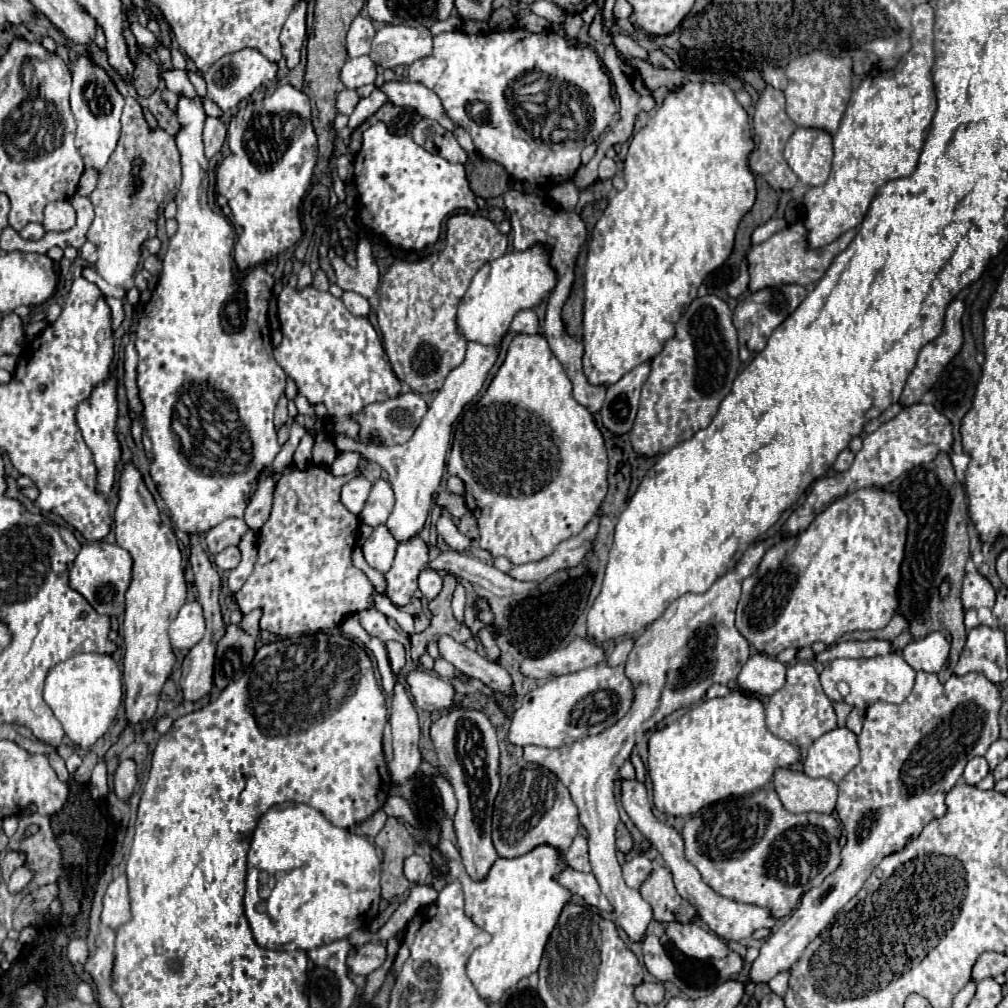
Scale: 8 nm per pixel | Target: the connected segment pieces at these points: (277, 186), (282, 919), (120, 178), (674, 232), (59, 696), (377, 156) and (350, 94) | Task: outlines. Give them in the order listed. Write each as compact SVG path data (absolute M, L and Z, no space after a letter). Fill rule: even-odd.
M281 85L271 97L265 97L259 107L243 105L229 123L227 141L231 155L217 165L217 191L227 197L235 223L243 227L235 243L235 263L241 271L245 271L247 267L275 259L285 249L295 246L303 235L301 199L312 185L318 157L317 137L311 127L309 97L291 85Z
M281 803L281 805L273 805L261 819L259 825L253 833L253 841L251 841L251 849L247 853L247 889L245 889L245 915L249 921L249 927L253 931L255 941L265 947L265 949L275 949L275 951L289 951L289 949L303 949L303 951L311 951L313 947L321 947L327 943L333 943L337 939L347 939L351 931L355 929L365 929L369 927L369 923L379 915L379 905L381 905L381 885L379 885L379 877L381 877L381 861L377 857L375 847L365 839L359 837L347 829L335 827L331 825L317 809L303 805L303 803Z
M127 97L121 115L123 133L115 153L111 155L105 169L99 171L97 189L89 195L95 207L95 219L87 233L87 239L97 247L97 263L91 265L109 285L119 287L119 299L125 297L129 289L135 285L133 277L141 259L141 247L147 239L155 237L157 225L157 209L165 197L165 189L181 185L181 153L177 151L175 139L161 129L151 131L143 117L141 105ZM141 159L143 169L141 175L135 177L133 161Z
M699 81L699 83L685 83L679 89L667 91L663 97L661 107L655 109L651 119L643 129L639 129L629 143L629 151L623 165L623 179L625 189L619 191L615 197L609 199L607 209L599 217L593 235L589 239L589 251L587 251L587 263L585 263L585 307L583 307L583 371L587 379L593 385L611 385L619 381L625 373L629 373L633 367L641 365L643 361L653 359L661 349L663 343L675 335L675 323L681 319L683 311L689 307L689 303L697 297L697 289L703 283L703 279L721 267L733 249L735 231L741 221L741 217L753 207L755 203L755 177L749 169L749 155L755 149L753 137L751 137L751 125L747 111L739 105L735 91L725 83L711 83L711 81Z
M79 653L51 669L45 679L43 699L51 707L53 715L61 721L69 741L79 749L89 751L95 741L105 735L123 701L121 669L111 655Z
M385 123L371 125L362 135L362 147L354 159L354 184L360 199L362 224L383 235L390 245L419 251L439 239L441 223L451 213L477 211L465 163L449 163L419 147L407 135L391 135Z
M343 89L337 95L337 111L343 113L343 115L351 115L357 103L359 103L359 95L353 89Z

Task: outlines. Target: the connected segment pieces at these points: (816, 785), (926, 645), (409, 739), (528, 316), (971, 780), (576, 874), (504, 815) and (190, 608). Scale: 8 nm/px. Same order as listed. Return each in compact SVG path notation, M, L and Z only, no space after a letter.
M777 769L773 775L775 791L791 813L833 813L837 803L837 783L831 779L811 779L803 771Z
M935 631L933 635L927 635L925 639L911 641L903 651L903 659L915 669L915 671L927 671L927 673L939 673L947 661L949 655L949 643L945 641L945 635Z
M395 681L393 703L389 723L393 727L393 751L395 757L389 763L393 783L405 783L421 767L419 753L420 726L417 709L403 681Z
M525 309L525 311L519 311L513 321L511 321L511 327L509 327L511 333L539 333L539 321L537 321L537 315L535 311L531 309Z
M973 757L973 759L967 763L963 777L965 777L965 783L967 783L967 785L975 785L975 783L979 783L987 773L989 773L989 763L987 763L987 759L985 759L985 757Z
M567 867L565 871L561 871L557 875L557 881L563 887L567 887L573 895L583 897L589 905L593 905L593 907L597 907L601 911L613 911L613 907L609 905L609 901L601 893L597 879L591 873L581 873L581 871L575 871L575 869Z
M519 761L507 771L507 775L503 777L499 795L495 799L495 811L493 811L493 843L501 857L519 857L543 843L557 847L561 851L561 855L565 855L567 849L571 847L575 835L579 833L579 827L581 827L579 811L577 811L575 803L571 801L569 789L559 781L559 777L553 771L549 771L537 763L527 763L527 761Z
M189 601L181 607L177 619L169 627L169 637L173 647L177 649L191 649L201 641L205 633L203 609L197 601Z

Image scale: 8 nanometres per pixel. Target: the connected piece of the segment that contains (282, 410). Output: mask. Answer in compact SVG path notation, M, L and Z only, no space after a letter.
M285 393L281 395L281 399L277 401L277 409L275 409L275 425L277 429L287 421L287 397Z

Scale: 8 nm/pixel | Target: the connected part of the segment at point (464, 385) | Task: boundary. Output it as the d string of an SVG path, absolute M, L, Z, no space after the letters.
M475 341L467 343L467 353L465 353L465 361L455 367L443 387L437 391L433 403L429 405L425 417L421 419L419 427L415 429L413 437L403 443L403 445L393 445L393 447L385 447L385 445L363 445L357 443L355 439L347 437L345 433L337 433L333 431L331 423L325 417L315 417L315 431L317 433L331 433L335 439L335 447L341 453L347 451L359 451L363 457L367 457L369 461L379 463L387 473L389 473L389 483L395 491L395 509L387 521L387 529L393 533L393 537L403 543L409 537L417 535L427 519L427 513L431 509L431 501L433 501L433 493L437 491L441 477L443 477L443 469L445 469L445 457L447 451L451 449L451 427L455 423L455 419L461 415L463 407L481 391L491 367L495 365L499 357L499 345L481 345Z

